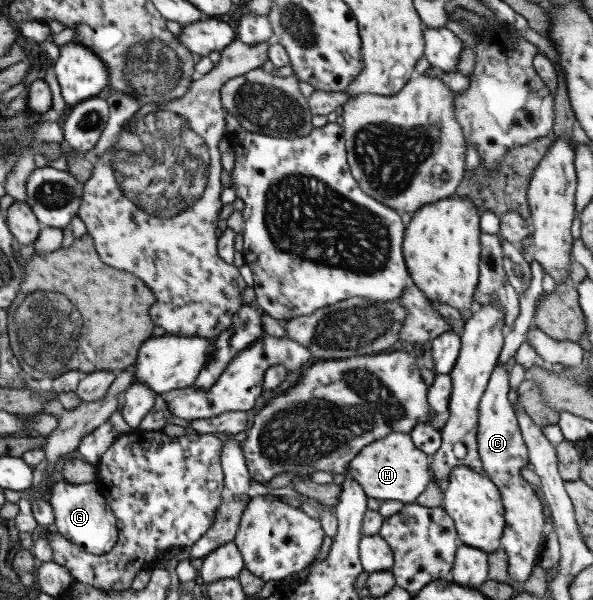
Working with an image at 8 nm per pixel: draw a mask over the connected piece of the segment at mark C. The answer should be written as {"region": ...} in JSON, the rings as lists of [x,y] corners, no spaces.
{"region":[[[496,363],[486,388],[479,400],[477,410],[477,455],[481,468],[488,479],[498,488],[503,506],[503,525],[499,548],[507,559],[506,574],[515,582],[525,582],[543,548],[546,525],[541,503],[530,484],[519,475],[519,470],[528,463],[527,450],[523,444],[515,412],[507,400],[509,393],[509,365]]]}

